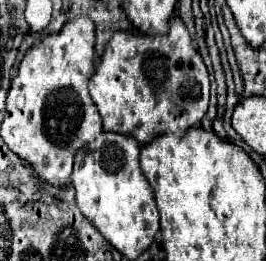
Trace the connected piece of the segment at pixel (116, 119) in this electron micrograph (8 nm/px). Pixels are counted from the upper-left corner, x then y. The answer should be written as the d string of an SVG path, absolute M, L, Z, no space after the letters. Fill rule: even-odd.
M171 18L169 34L165 36L145 36L137 32L117 32L113 34L95 74L89 82L89 94L103 118L103 128L123 136L135 138L141 146L149 144L153 138L167 132L181 136L189 128L199 126L209 104L209 74L203 64L201 54L195 50L191 36L181 22L181 18Z

